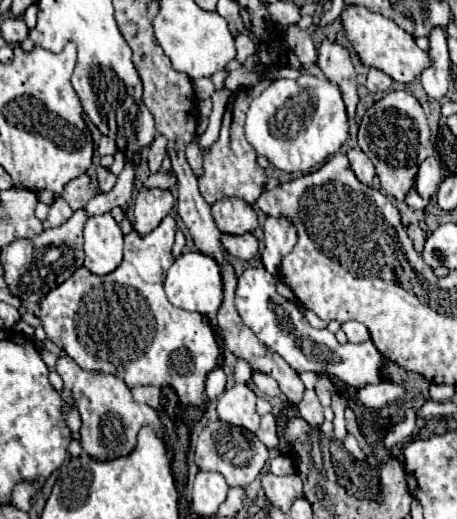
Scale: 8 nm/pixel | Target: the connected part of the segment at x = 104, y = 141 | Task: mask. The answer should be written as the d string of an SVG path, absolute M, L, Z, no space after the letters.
M103 136L97 145L97 152L99 155L105 156L105 155L115 155L118 151L117 146L115 145L115 141L110 139L108 136Z

